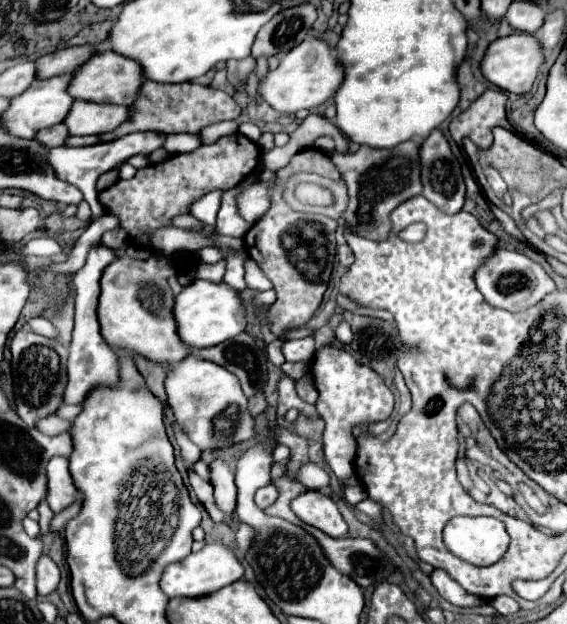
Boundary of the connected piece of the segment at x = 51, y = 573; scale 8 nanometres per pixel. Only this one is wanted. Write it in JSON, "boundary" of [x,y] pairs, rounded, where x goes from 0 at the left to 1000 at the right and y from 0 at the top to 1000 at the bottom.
{"boundary":[[[74,889],[63,902],[67,954],[88,954],[102,941],[102,931],[106,931],[106,915],[102,915],[99,902],[85,889]]]}

